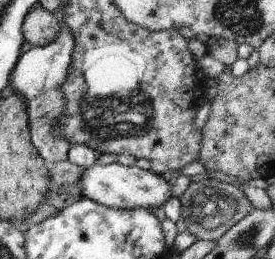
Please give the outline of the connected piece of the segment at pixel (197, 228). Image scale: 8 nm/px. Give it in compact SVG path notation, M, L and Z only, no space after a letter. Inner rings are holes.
M204 178L191 182L189 188L179 197L182 204L182 218L187 230L197 241L213 241L224 235L237 221L248 215L253 206L237 186L222 184L217 179ZM201 224L205 227L201 230Z

